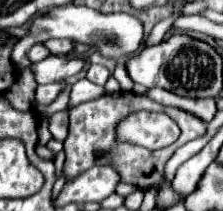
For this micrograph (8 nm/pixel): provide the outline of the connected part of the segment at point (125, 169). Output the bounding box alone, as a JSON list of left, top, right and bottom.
[64,92,206,188]

